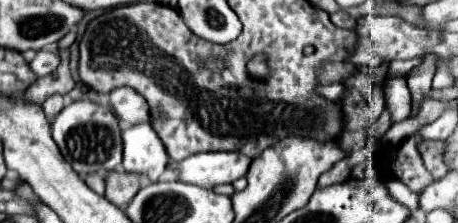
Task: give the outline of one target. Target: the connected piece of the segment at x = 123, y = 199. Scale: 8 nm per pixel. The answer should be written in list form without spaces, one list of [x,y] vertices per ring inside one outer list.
[[[109,172],[105,174],[105,198],[115,206],[131,202],[131,198],[141,188],[141,176],[129,172]]]

